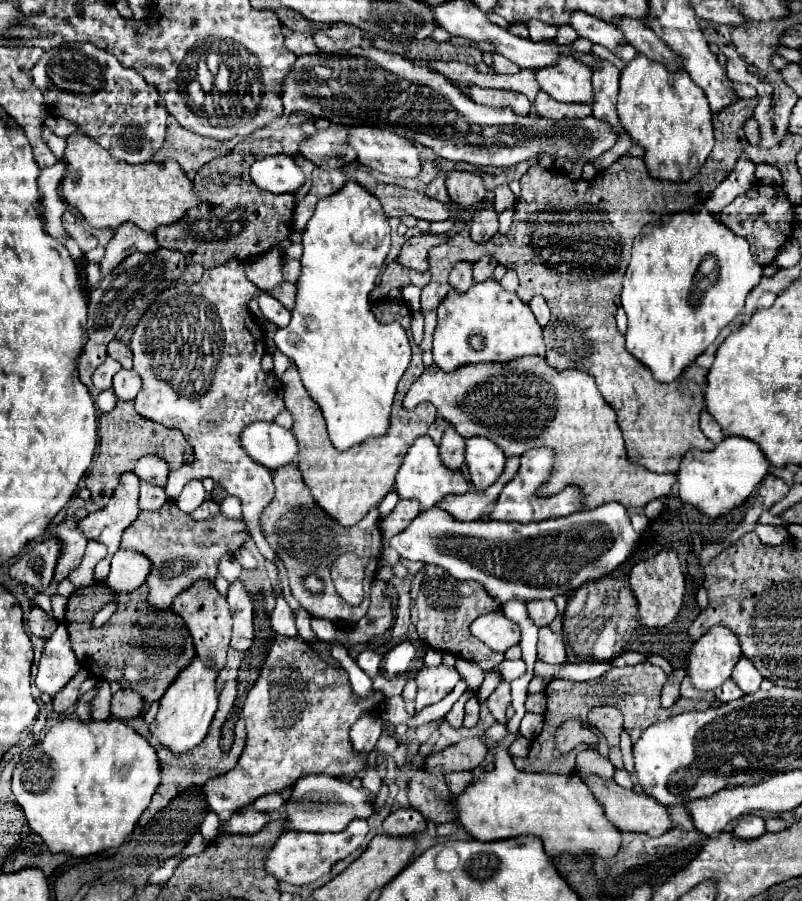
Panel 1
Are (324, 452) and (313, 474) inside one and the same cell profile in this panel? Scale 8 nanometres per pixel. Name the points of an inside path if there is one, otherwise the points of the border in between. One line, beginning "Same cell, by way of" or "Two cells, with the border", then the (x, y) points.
Same cell, by way of (320, 463)

